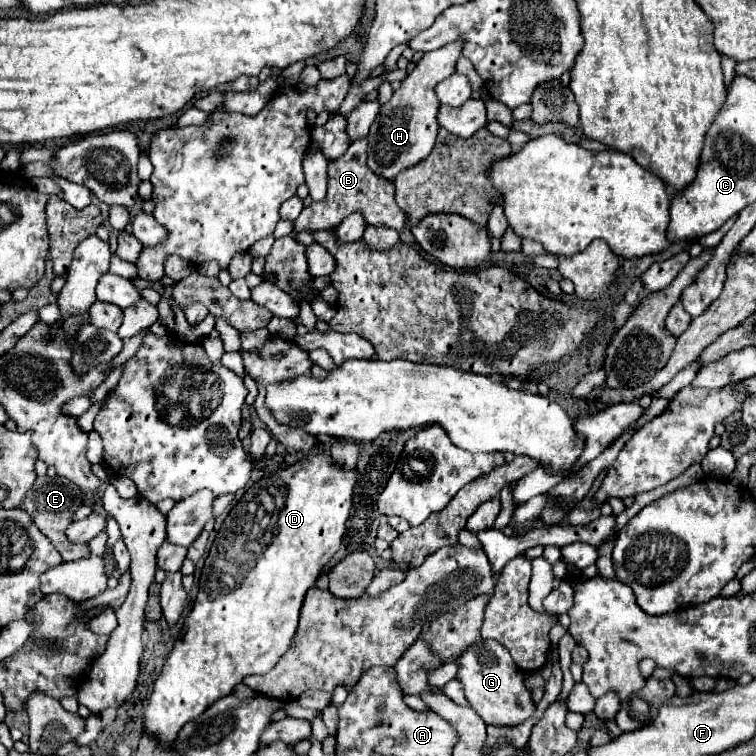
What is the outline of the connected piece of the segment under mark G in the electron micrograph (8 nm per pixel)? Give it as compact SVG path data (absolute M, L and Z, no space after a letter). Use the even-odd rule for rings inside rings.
M478 641L458 657L460 671L458 679L464 685L466 699L476 713L494 727L516 727L530 719L536 713L536 701L532 699L530 689L524 683L524 673L514 665L508 649L496 641Z

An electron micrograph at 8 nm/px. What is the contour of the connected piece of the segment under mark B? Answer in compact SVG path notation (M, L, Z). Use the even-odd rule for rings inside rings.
M360 139L354 141L348 147L348 157L340 157L336 161L330 161L328 165L328 193L326 199L320 203L312 203L310 207L304 207L300 217L294 221L294 235L304 233L304 231L318 231L318 229L332 229L340 225L348 215L352 213L362 213L368 225L374 227L392 227L396 231L404 229L406 213L398 209L394 201L394 183L390 181L380 181L368 165L366 165L366 155L368 155L368 141Z

